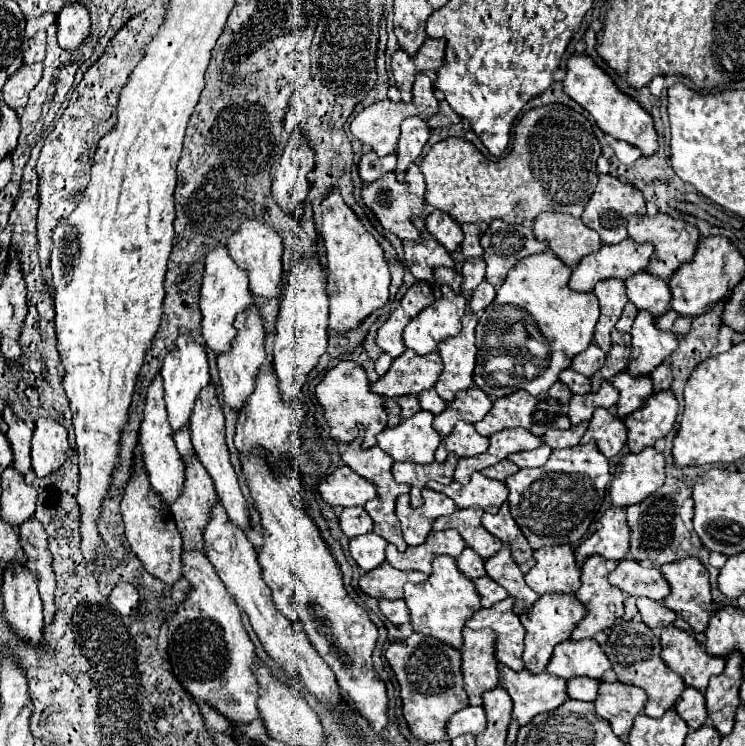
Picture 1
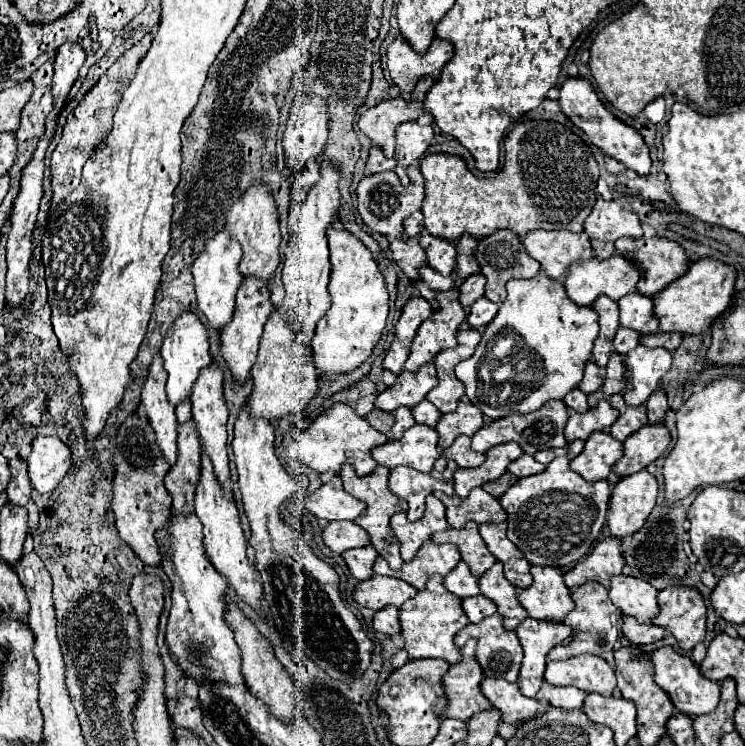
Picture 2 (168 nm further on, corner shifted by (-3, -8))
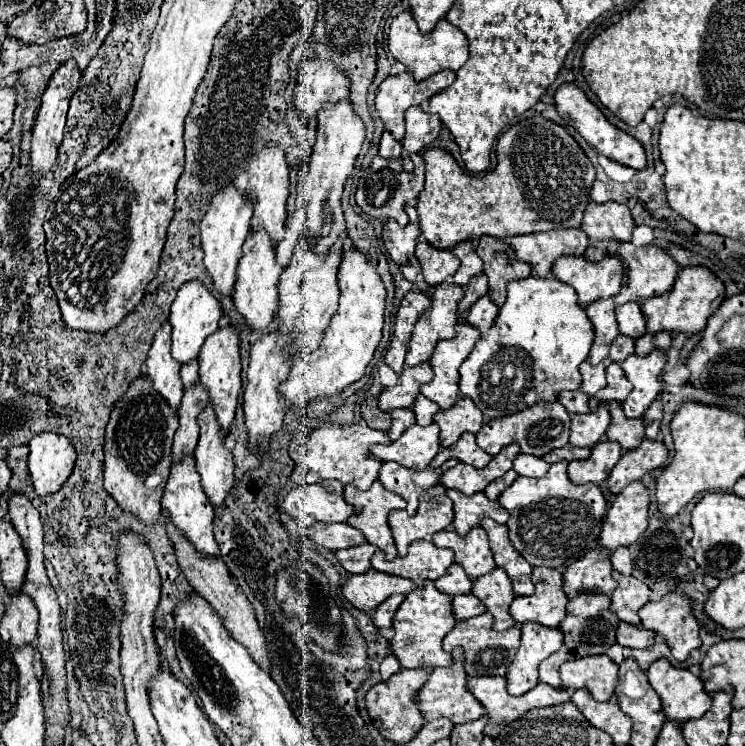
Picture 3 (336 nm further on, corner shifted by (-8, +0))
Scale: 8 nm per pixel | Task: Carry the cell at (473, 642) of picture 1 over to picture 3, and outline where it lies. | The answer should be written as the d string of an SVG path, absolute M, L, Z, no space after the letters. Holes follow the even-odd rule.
M454 648L452 656L454 656L454 664L448 668L434 668L428 682L418 692L418 706L426 720L436 720L444 716L450 718L454 724L464 724L486 714L484 706L468 690L468 674L464 670L464 650Z

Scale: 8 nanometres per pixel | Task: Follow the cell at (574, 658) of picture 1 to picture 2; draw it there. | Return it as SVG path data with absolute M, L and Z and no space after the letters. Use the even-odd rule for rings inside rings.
M581 654L563 662L547 662L545 680L555 686L575 686L603 696L611 696L615 690L613 668L593 654Z

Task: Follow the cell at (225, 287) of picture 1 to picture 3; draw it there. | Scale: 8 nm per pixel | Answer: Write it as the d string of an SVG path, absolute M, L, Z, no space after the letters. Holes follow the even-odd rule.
M226 186L222 192L212 194L208 212L200 224L204 266L212 276L214 290L222 296L232 296L236 282L236 266L242 256L242 246L250 234L250 218L252 218L252 202L248 202L248 198L234 186Z

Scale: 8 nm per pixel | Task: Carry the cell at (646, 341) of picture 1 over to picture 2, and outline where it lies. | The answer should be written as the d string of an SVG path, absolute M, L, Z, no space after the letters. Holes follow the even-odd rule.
M641 344L625 356L627 388L623 398L627 406L641 406L657 390L659 380L671 368L671 352L663 348L643 348Z

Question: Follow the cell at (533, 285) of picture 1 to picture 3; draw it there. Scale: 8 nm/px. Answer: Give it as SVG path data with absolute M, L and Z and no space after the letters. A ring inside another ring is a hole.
M554 276L512 280L502 308L498 308L490 296L482 296L470 308L468 322L480 328L481 337L472 350L472 378L462 378L460 372L460 390L464 396L470 396L478 408L482 408L488 420L514 414L534 402L552 402L558 398L560 390L580 388L580 364L588 358L594 328L586 310L576 302L576 292L566 282ZM492 360L520 362L522 382L518 382L516 388L516 400L492 400Z

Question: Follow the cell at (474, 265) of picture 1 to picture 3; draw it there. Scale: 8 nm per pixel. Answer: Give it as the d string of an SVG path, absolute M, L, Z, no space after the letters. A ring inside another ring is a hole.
M484 272L472 276L472 280L464 286L464 298L458 304L458 314L462 314L464 310L468 310L478 298L482 298L488 292L488 278L484 276Z

